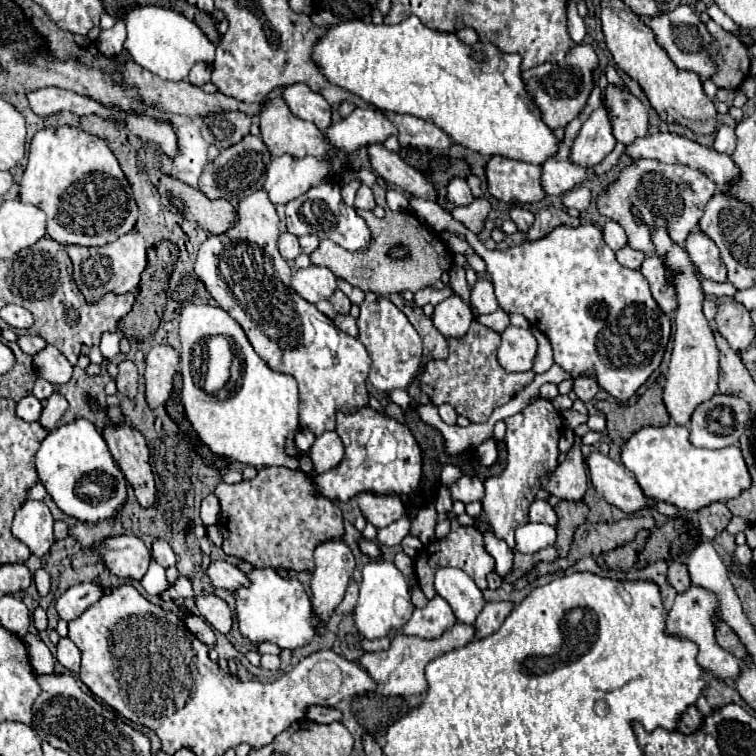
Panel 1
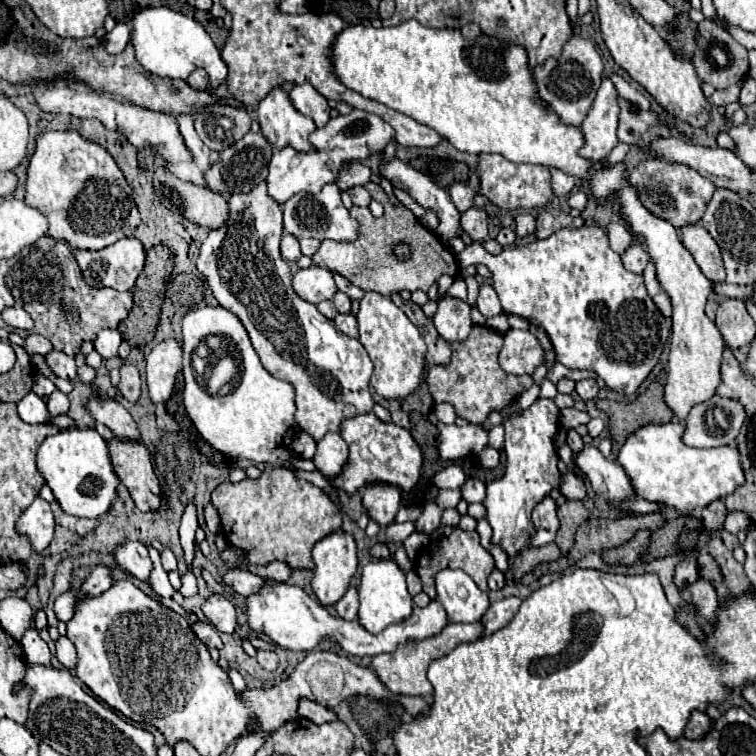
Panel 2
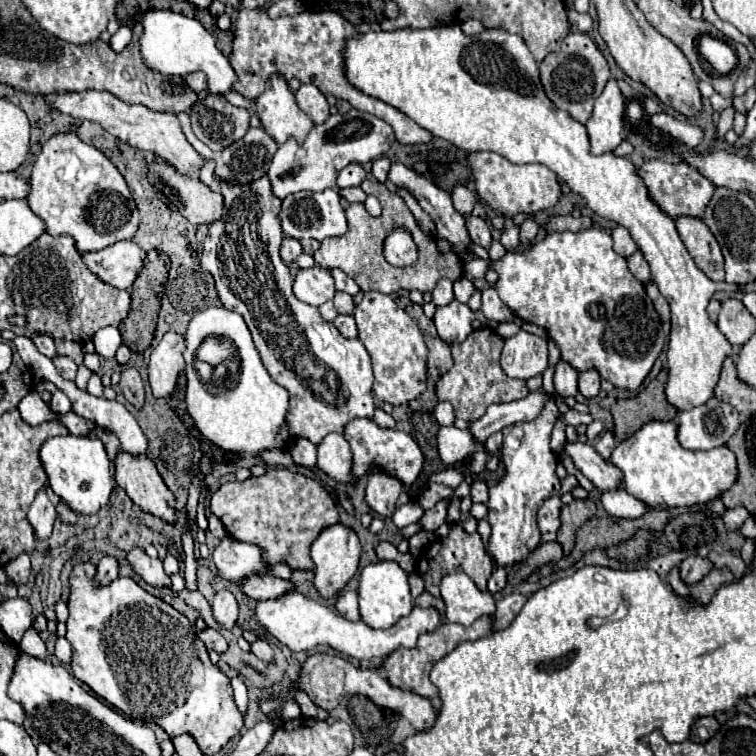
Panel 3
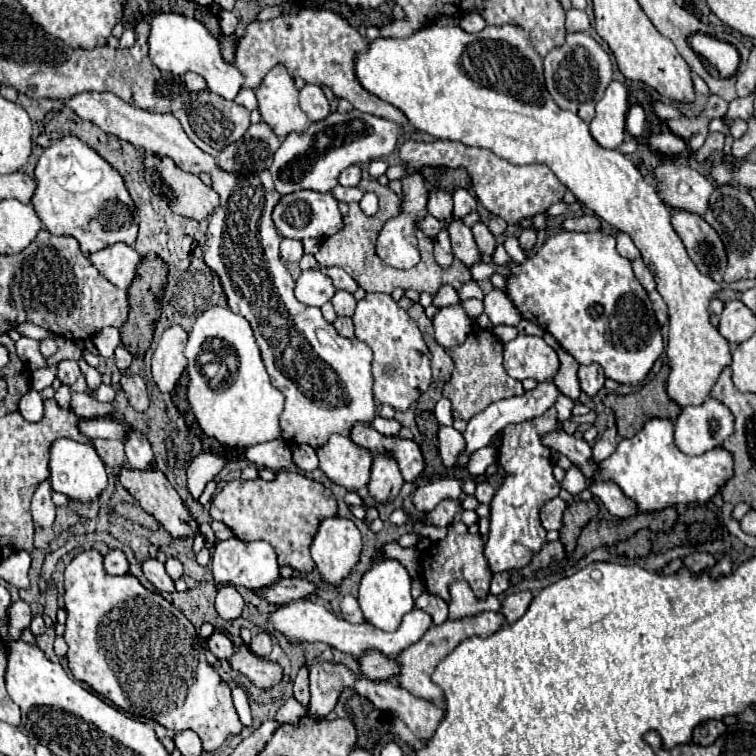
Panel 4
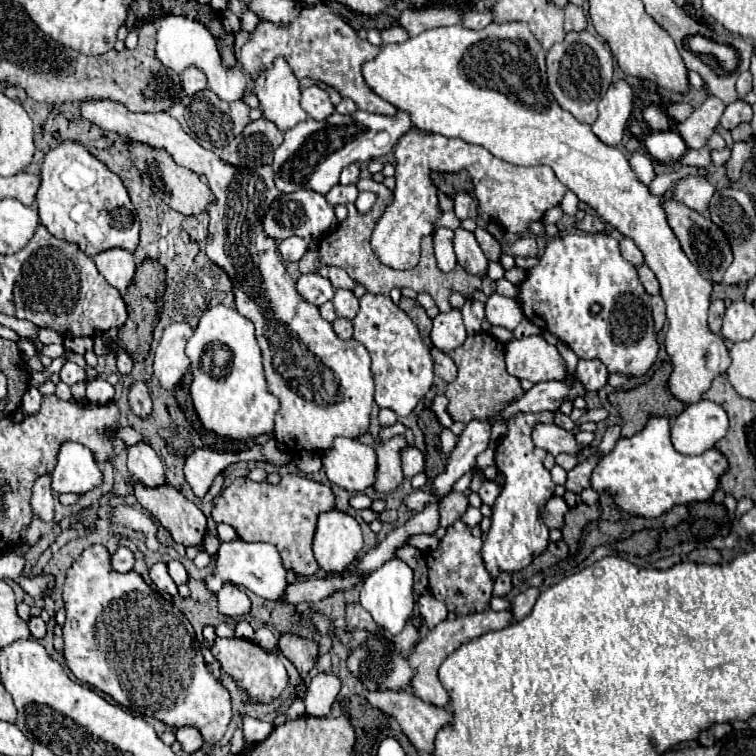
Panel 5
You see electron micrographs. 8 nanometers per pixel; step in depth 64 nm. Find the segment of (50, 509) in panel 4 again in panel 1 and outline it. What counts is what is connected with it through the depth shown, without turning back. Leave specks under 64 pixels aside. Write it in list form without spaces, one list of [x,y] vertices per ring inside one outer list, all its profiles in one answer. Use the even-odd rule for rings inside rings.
[[[26,502],[14,516],[12,536],[28,546],[28,550],[42,558],[54,544],[54,518],[44,502]]]

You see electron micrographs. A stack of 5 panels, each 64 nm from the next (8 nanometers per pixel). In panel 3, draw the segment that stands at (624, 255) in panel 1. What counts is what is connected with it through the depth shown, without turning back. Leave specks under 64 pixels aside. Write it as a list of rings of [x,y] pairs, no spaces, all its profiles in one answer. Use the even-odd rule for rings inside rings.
[[[636,250],[632,256],[626,258],[628,262],[628,270],[640,280],[640,282],[650,282],[650,268],[648,268],[648,262],[644,258],[644,254],[640,250]]]

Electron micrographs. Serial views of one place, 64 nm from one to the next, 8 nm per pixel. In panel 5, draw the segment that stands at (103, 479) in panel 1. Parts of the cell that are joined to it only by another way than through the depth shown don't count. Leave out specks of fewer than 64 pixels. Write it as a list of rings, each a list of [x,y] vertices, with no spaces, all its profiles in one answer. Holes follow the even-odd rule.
[[[64,442],[58,450],[58,462],[52,472],[54,492],[86,494],[102,484],[102,470],[98,468],[94,454],[76,442]]]

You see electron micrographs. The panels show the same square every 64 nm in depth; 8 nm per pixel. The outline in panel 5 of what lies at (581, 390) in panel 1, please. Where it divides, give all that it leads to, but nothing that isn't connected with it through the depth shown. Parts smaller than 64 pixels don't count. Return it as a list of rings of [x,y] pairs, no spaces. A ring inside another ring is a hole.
[[[580,360],[578,368],[576,368],[576,380],[582,382],[584,390],[596,392],[608,380],[606,366],[602,366],[602,362],[598,362],[598,360]]]

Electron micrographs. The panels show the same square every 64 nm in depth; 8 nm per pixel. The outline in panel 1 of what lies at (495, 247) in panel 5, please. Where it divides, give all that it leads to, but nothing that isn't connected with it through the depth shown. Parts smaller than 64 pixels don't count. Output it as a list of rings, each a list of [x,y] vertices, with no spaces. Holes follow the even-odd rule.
[[[486,196],[474,198],[472,204],[468,206],[452,206],[452,216],[462,222],[468,230],[478,234],[482,230],[482,224],[490,212],[490,200]]]

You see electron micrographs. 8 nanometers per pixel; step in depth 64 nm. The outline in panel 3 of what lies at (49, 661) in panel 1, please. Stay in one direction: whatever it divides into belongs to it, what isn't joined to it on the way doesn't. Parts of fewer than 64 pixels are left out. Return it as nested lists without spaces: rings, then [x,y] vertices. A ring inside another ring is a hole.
[[[34,628],[26,630],[22,642],[20,642],[20,648],[24,654],[32,656],[32,658],[38,658],[38,660],[48,660],[48,650],[46,650],[46,644],[42,642],[42,638],[38,636],[38,632]]]

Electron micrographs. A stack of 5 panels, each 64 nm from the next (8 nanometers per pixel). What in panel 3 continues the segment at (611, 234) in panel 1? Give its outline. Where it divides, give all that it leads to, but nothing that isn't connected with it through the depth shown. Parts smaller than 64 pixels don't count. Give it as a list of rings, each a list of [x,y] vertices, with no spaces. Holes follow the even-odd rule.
[[[614,226],[614,228],[612,228],[612,240],[614,240],[614,250],[616,250],[620,256],[628,258],[630,254],[634,254],[636,244],[634,244],[634,240],[630,238],[630,232],[628,232],[624,226]]]

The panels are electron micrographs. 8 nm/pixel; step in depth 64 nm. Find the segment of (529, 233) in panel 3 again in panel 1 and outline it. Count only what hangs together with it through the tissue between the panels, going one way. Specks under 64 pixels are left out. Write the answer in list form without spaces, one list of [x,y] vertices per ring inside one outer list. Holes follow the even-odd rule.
[[[518,204],[512,206],[512,210],[510,210],[510,218],[516,222],[516,226],[518,226],[520,232],[526,232],[526,230],[532,226],[532,222],[534,222],[534,214],[532,214],[530,210],[518,206]]]

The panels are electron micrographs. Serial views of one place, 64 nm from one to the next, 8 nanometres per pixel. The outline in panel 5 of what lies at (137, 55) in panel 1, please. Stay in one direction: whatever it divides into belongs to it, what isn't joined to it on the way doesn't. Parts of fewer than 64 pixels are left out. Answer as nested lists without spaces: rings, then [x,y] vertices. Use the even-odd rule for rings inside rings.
[[[162,16],[154,22],[158,28],[156,34],[156,58],[160,60],[162,66],[172,68],[174,72],[184,72],[188,66],[196,66],[202,70],[208,78],[208,88],[220,98],[220,100],[240,100],[242,94],[246,92],[248,78],[240,68],[226,68],[220,60],[220,52],[216,46],[216,40],[212,34],[196,20],[188,20],[186,16]]]

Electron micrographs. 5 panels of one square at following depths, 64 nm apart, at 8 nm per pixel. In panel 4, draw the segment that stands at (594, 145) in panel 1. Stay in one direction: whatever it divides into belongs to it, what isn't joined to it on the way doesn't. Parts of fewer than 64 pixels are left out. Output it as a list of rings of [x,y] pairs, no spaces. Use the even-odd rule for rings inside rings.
[[[610,82],[602,100],[596,104],[596,116],[590,122],[590,134],[602,148],[618,148],[626,130],[628,90],[622,82]]]

